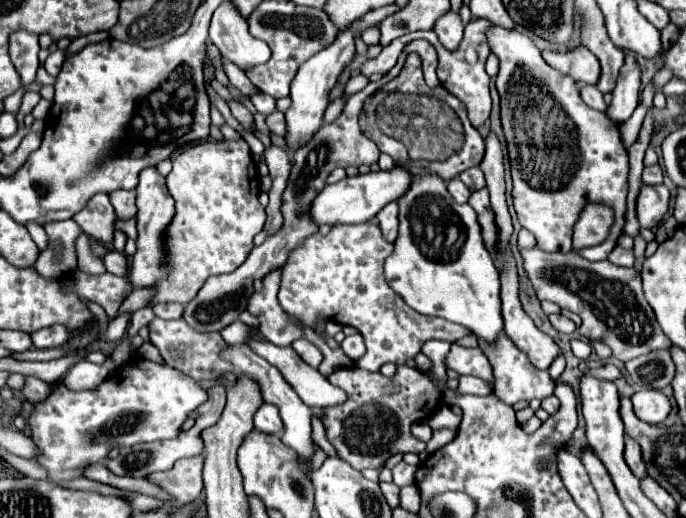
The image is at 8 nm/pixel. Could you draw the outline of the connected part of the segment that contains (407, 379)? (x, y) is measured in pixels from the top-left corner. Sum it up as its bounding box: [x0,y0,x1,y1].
[320,365,442,469]

